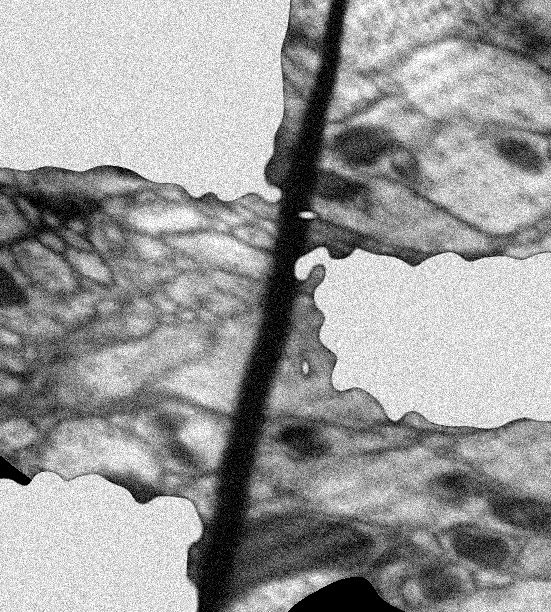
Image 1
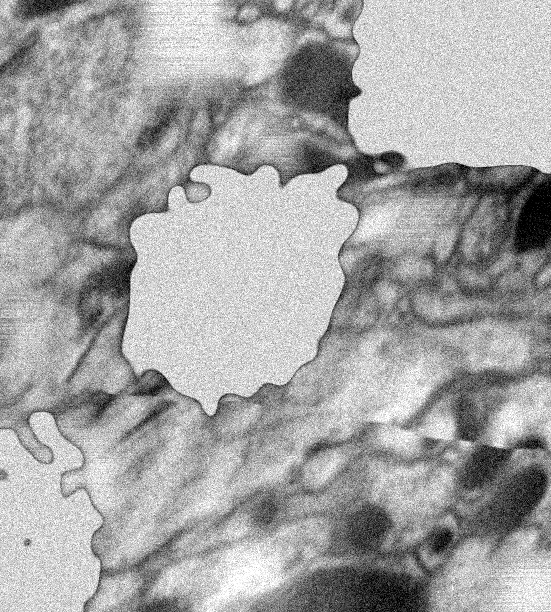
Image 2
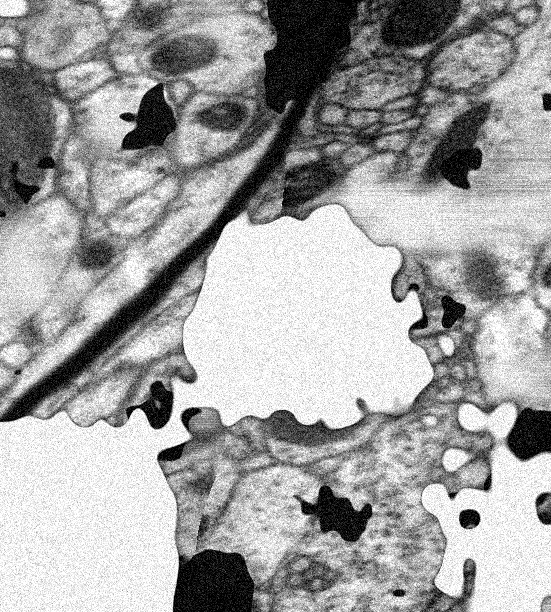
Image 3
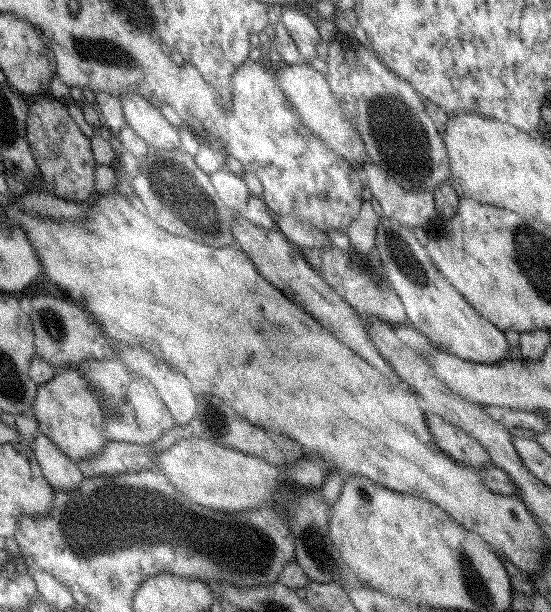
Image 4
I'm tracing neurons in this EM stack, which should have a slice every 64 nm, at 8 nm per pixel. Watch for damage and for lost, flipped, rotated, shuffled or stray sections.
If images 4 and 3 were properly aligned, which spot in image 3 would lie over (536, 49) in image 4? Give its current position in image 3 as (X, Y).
(384, 572)

